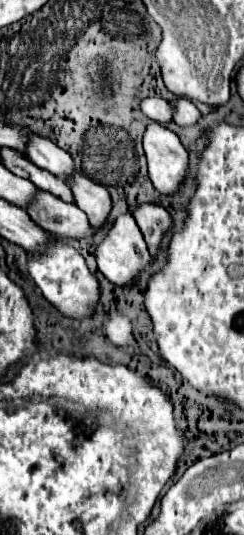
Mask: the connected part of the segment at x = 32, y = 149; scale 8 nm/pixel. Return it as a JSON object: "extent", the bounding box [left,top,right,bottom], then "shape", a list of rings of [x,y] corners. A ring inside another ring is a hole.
{"extent":[22,129,76,181],"shape":[[[22,129],[26,135],[30,135],[28,141],[28,149],[26,155],[30,157],[30,161],[46,171],[50,171],[52,175],[70,181],[76,167],[74,167],[74,159],[68,151],[60,149],[58,145],[54,145],[50,139],[40,137],[40,135],[32,135],[28,129]]]}

